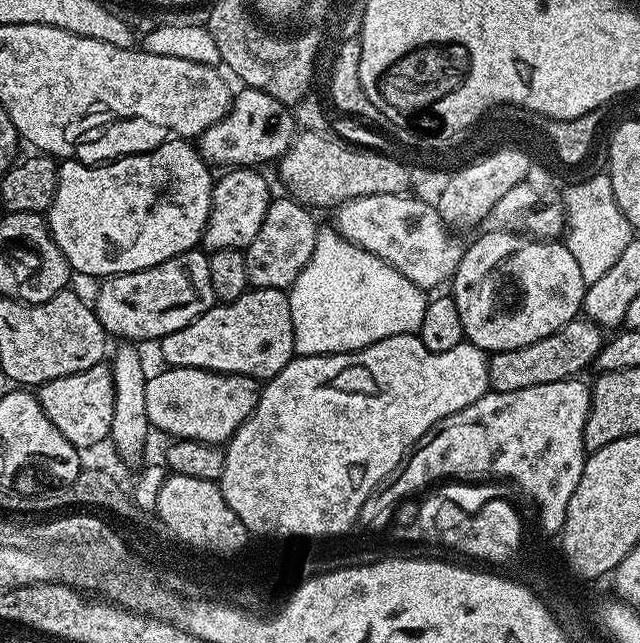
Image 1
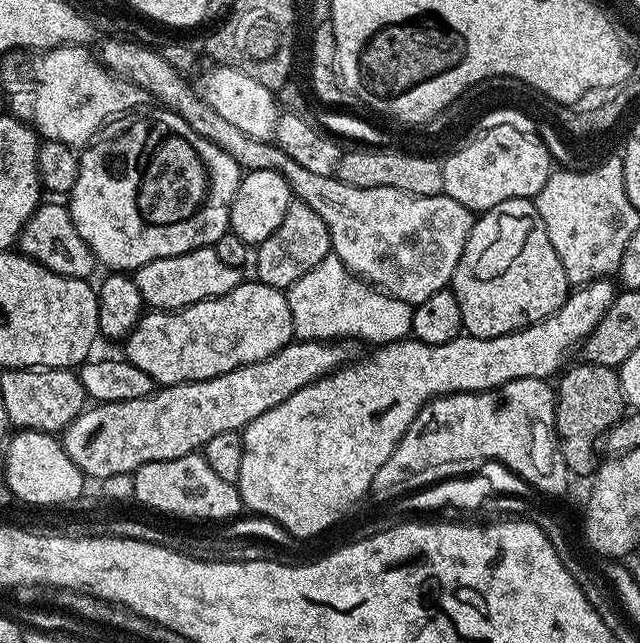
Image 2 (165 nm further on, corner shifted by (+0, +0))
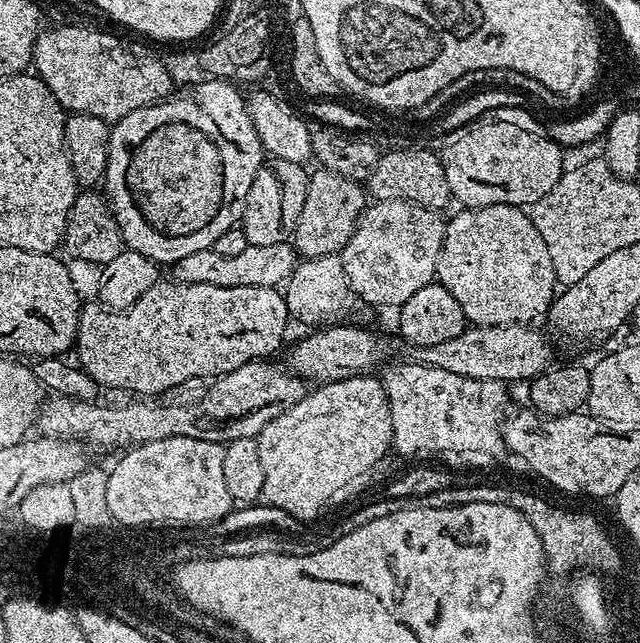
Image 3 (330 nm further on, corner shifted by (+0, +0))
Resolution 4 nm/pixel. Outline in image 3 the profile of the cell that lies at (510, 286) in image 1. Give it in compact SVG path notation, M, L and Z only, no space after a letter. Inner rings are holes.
M520 206L469 208L460 210L453 220L449 219L446 224L446 239L438 254L436 280L458 298L458 306L462 306L465 321L481 328L535 321L536 312L543 313L558 292L550 253L529 213Z

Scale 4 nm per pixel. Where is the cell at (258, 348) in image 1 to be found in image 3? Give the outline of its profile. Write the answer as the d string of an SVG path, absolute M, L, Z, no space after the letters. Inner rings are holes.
M168 278L150 286L134 306L124 312L113 312L99 303L85 303L80 309L79 330L76 332L74 353L79 367L100 386L125 388L132 394L168 392L187 380L199 376L215 378L251 360L272 358L284 340L284 331L290 325L288 307L283 291L262 286L206 286L205 284L178 284Z

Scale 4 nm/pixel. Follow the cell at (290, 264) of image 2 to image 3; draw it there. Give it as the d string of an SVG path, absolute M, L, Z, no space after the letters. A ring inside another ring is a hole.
M317 167L315 171L308 177L306 202L302 202L302 215L298 217L298 226L290 241L306 260L339 254L346 242L350 242L366 207L366 188L361 181L334 174L322 167Z

